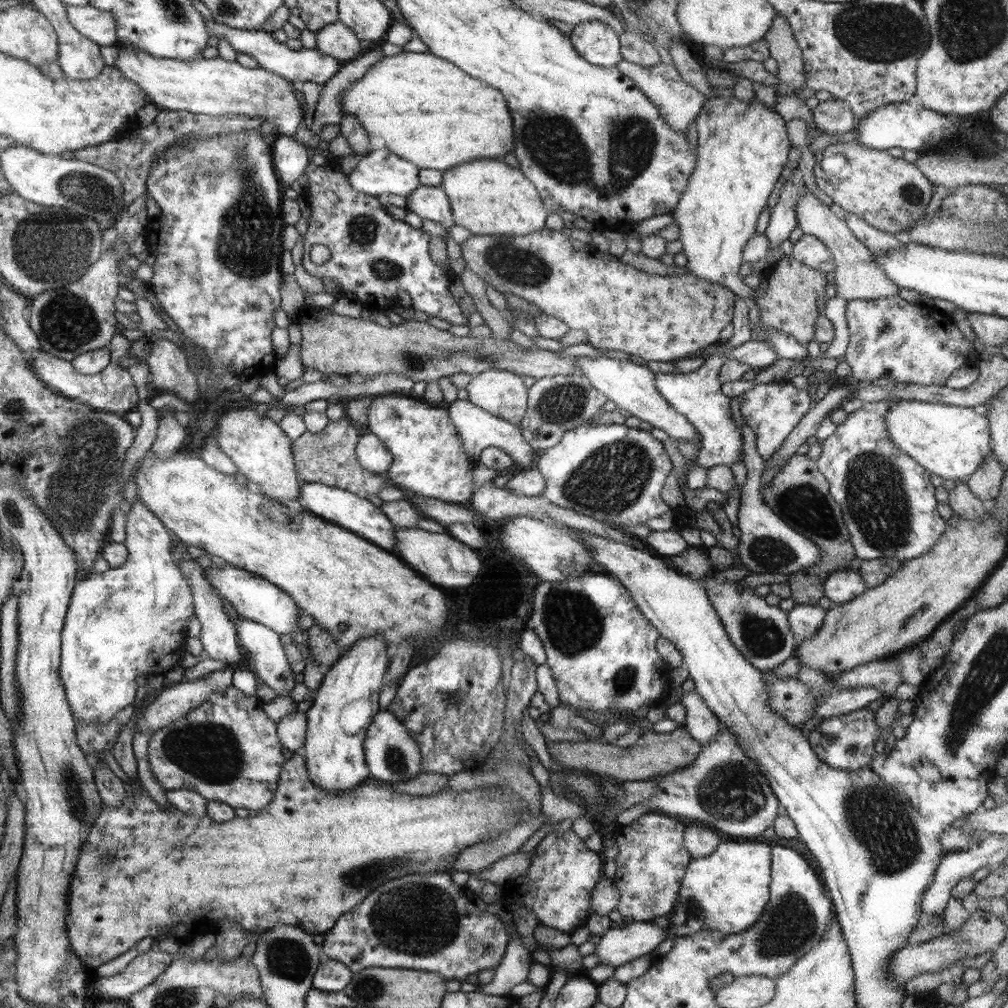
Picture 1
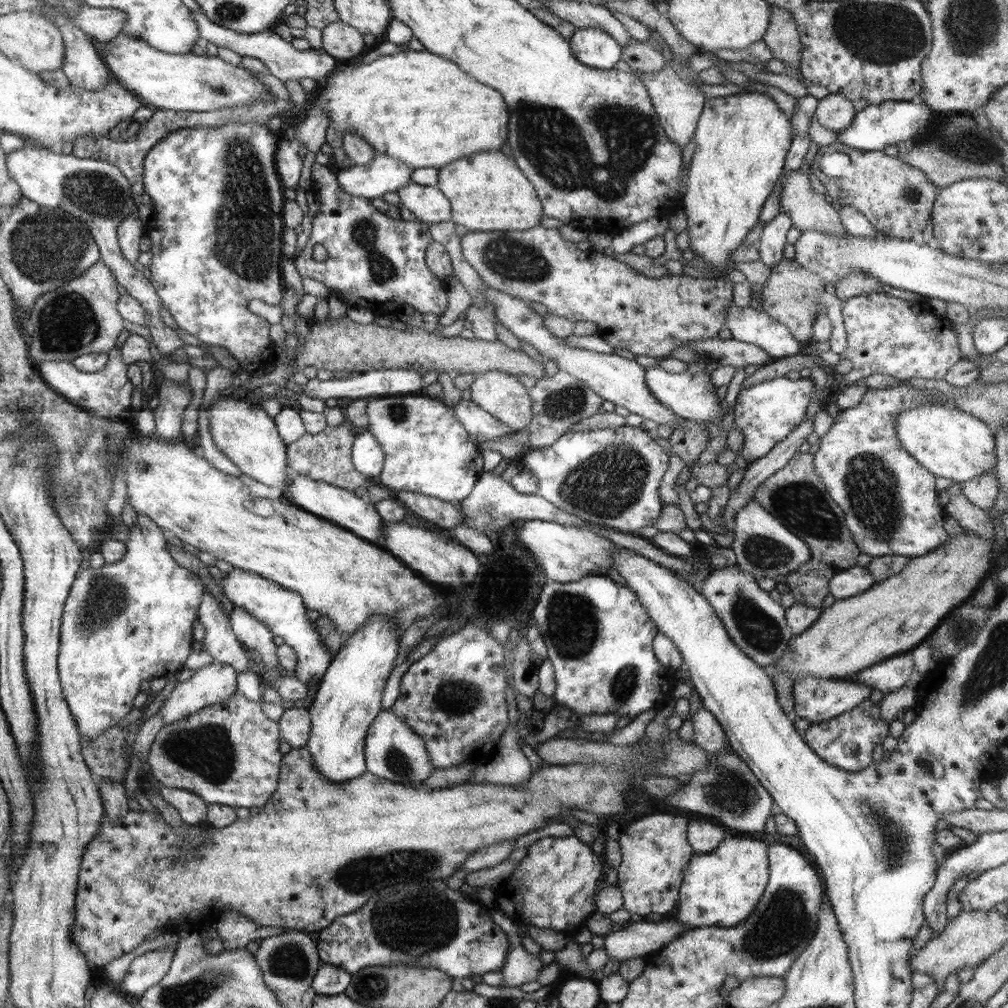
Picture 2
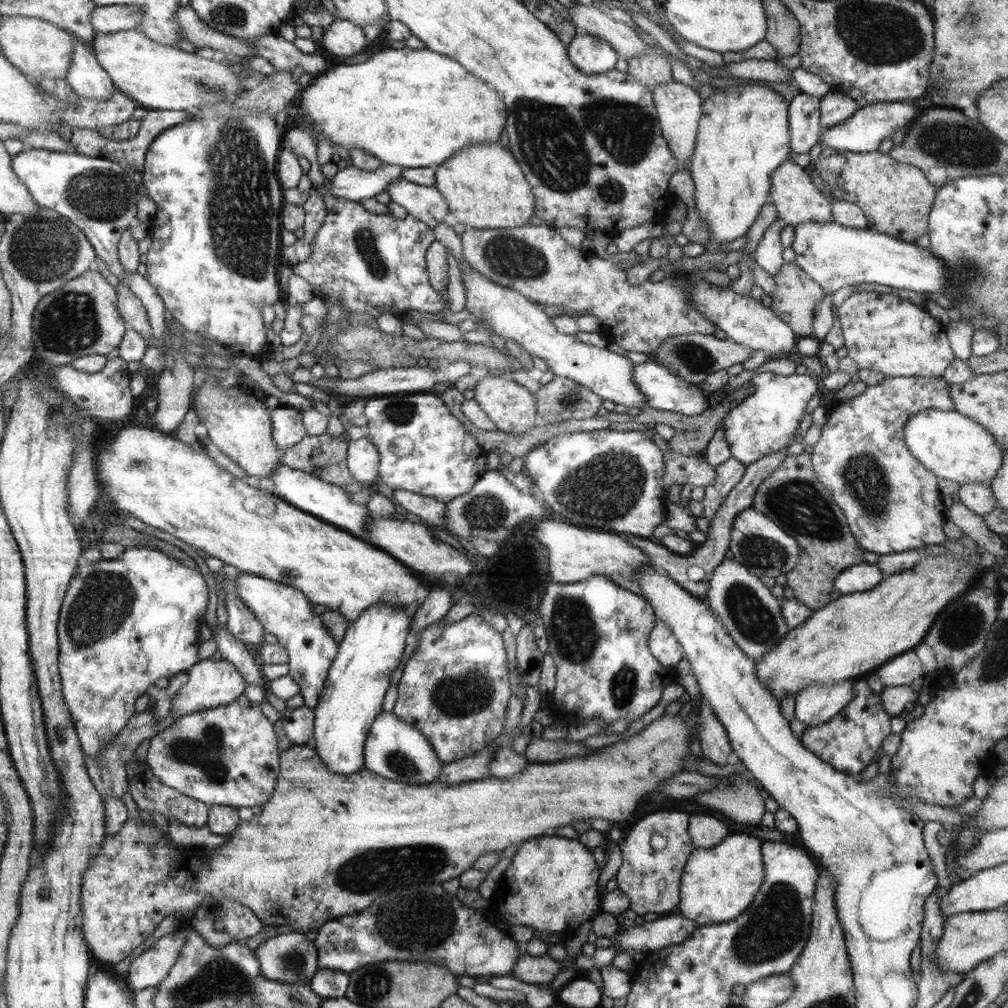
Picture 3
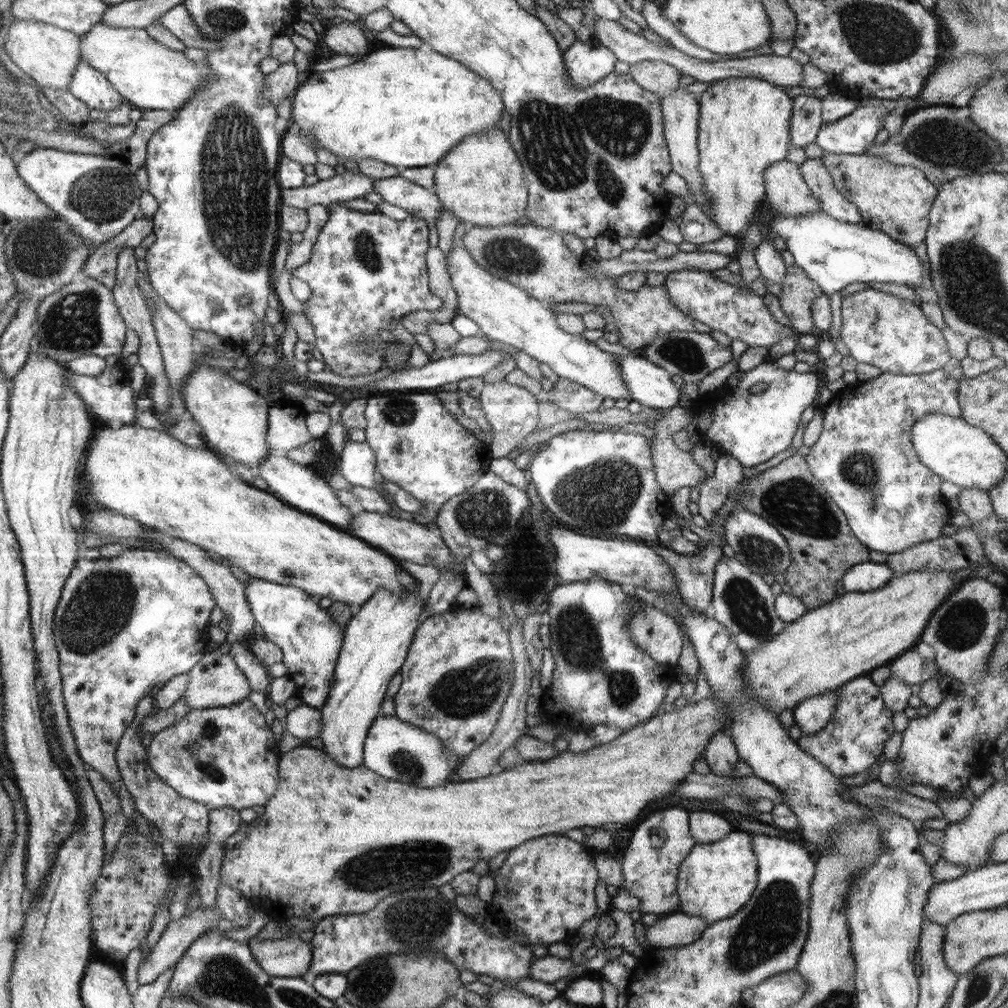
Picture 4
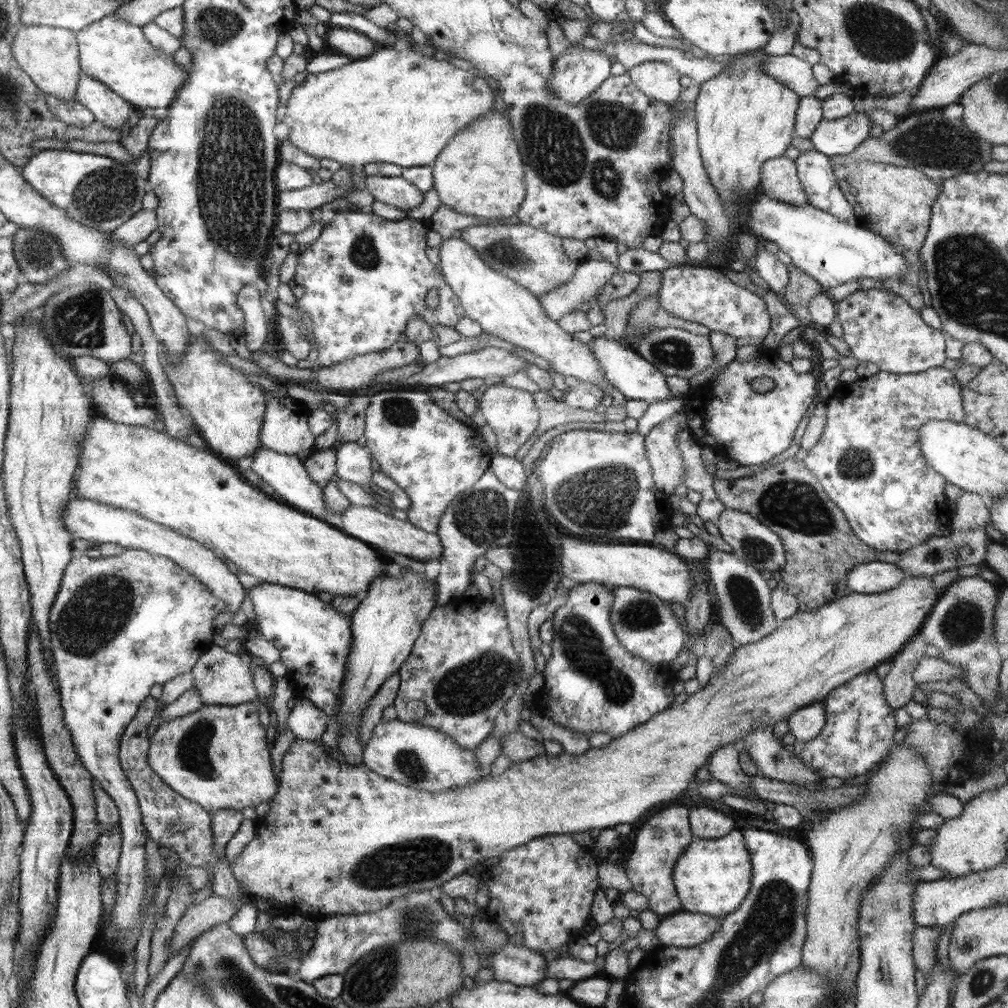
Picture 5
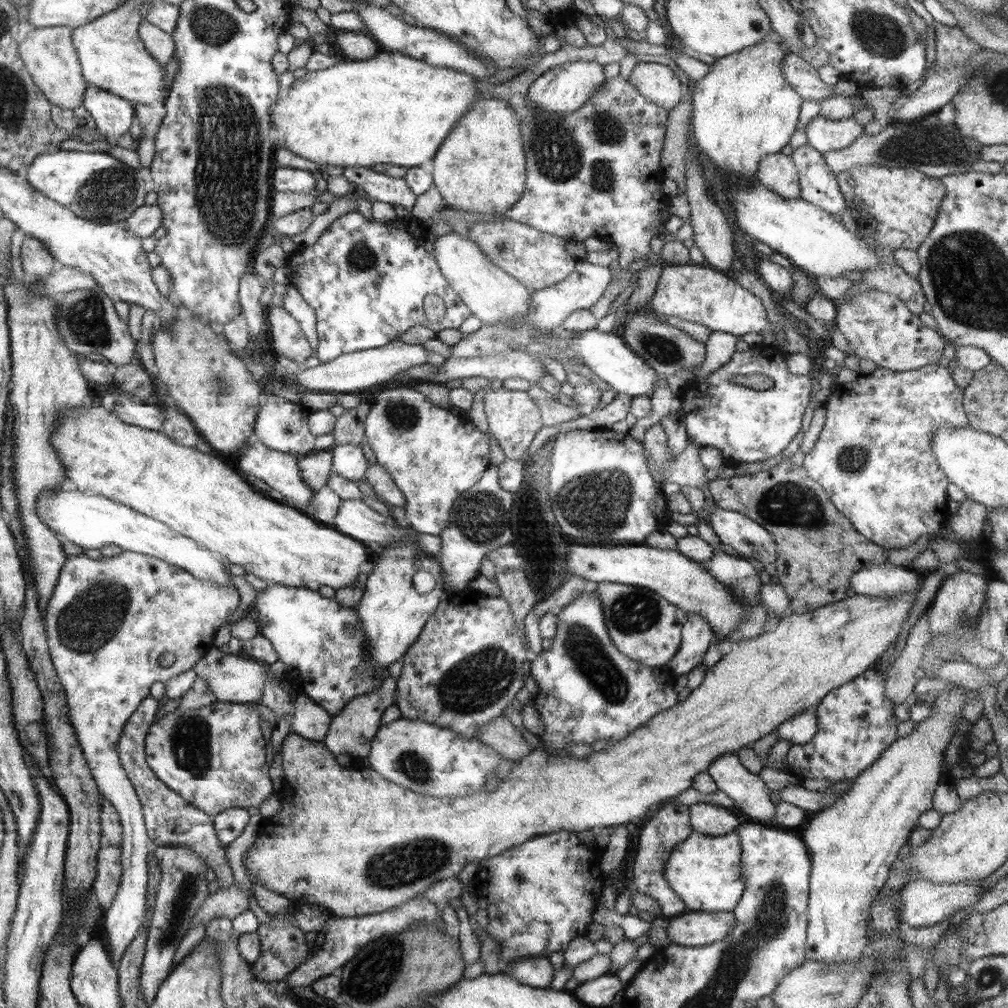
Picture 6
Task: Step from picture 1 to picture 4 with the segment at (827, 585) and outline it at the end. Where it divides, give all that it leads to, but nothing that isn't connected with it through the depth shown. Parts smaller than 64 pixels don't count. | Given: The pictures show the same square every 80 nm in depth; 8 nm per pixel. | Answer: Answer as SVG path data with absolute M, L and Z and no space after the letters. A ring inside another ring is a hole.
M868 561L848 569L842 577L842 584L847 592L868 593L884 588L895 575L886 563Z

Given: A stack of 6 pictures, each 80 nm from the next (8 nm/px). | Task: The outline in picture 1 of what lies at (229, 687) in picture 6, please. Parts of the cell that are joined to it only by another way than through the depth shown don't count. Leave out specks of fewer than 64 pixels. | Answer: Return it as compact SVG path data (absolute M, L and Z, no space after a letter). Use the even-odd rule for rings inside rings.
M231 666L214 671L213 673L202 676L198 680L185 681L182 680L178 684L171 687L164 686L154 697L146 703L144 715L138 719L138 725L135 726L135 734L138 731L158 731L171 722L178 721L180 717L190 713L197 706L207 701L215 690L225 690L232 685L234 681L235 669Z

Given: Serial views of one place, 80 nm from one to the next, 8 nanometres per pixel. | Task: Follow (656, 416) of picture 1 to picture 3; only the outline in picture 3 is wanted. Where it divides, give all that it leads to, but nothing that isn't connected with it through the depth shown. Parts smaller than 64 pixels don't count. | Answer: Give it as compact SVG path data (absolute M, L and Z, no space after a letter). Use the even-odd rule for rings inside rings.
M475 268L461 270L461 275L465 288L465 309L481 318L493 334L504 340L516 341L532 356L542 358L555 376L569 378L589 388L603 400L611 400L628 409L643 410L648 407L646 398L642 397L641 390L638 390L633 381L634 364L628 357L607 348L586 344L572 335L560 332L554 326L552 317L544 312L539 303L526 298L513 288L491 281Z

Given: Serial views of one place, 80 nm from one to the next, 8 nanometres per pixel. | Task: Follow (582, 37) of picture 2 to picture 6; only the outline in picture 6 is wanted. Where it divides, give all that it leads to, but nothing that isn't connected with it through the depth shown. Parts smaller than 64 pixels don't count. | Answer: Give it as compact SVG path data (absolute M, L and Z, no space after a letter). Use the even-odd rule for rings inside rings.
M576 61L564 62L558 66L546 70L529 85L527 99L533 106L543 112L553 112L557 116L570 114L584 106L584 103L591 98L596 90L606 82L604 77L604 66L598 62Z

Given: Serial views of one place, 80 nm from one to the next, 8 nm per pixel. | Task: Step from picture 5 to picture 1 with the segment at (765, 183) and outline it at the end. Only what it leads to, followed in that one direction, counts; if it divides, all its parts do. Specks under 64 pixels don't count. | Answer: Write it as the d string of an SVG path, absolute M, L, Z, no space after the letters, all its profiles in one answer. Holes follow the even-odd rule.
M807 187L796 202L796 220L797 226L800 227L804 234L816 236L829 246L837 264L834 282L835 290L844 300L886 298L898 295L899 286L894 284L884 271L879 267L877 262L873 261L873 255L869 248L858 240L853 232L849 229L845 220L836 216L830 207L823 204Z

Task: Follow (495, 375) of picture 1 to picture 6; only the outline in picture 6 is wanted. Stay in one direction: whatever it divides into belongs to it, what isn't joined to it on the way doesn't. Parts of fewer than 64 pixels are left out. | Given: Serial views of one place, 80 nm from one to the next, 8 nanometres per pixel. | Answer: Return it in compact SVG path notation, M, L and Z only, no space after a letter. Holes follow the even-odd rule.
M488 388L484 396L484 410L490 433L508 459L522 461L536 434L543 428L541 413L526 391Z

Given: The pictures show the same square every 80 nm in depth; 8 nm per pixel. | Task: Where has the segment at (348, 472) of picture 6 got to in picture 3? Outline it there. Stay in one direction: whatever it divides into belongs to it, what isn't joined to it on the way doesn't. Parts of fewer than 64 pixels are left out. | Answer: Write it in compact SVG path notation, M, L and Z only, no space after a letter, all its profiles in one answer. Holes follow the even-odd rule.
M368 436L361 440L349 441L346 465L350 468L350 475L354 481L363 486L377 484L380 456L376 446L370 442Z

